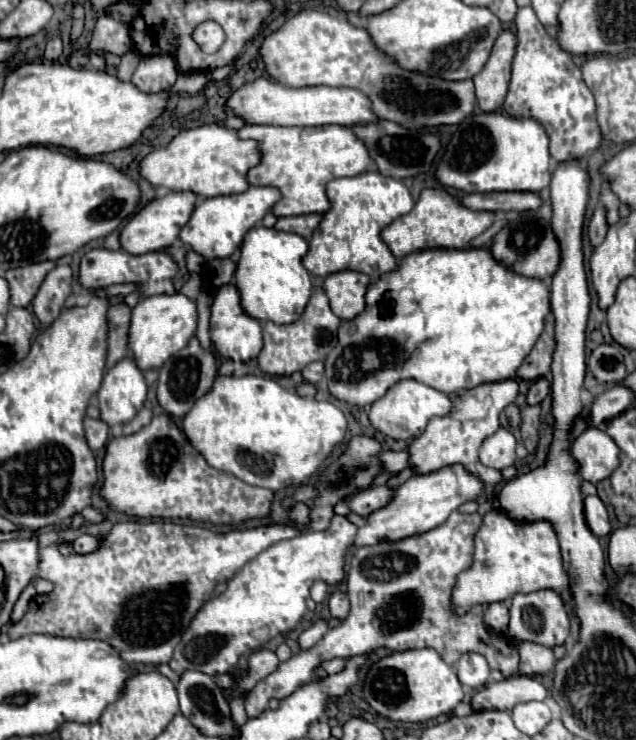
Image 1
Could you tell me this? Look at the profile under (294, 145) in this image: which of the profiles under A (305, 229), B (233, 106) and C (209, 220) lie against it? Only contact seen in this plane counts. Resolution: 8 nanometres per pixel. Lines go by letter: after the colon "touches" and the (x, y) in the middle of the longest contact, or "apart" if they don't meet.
A: touches (300, 214)
B: touches (297, 125)
C: touches (272, 187)

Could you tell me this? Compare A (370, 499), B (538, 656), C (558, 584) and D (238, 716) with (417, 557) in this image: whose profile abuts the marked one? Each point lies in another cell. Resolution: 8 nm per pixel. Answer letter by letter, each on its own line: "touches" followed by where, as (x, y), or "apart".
A: apart
B: touches (518, 658)
C: touches (462, 571)
D: touches (244, 708)

